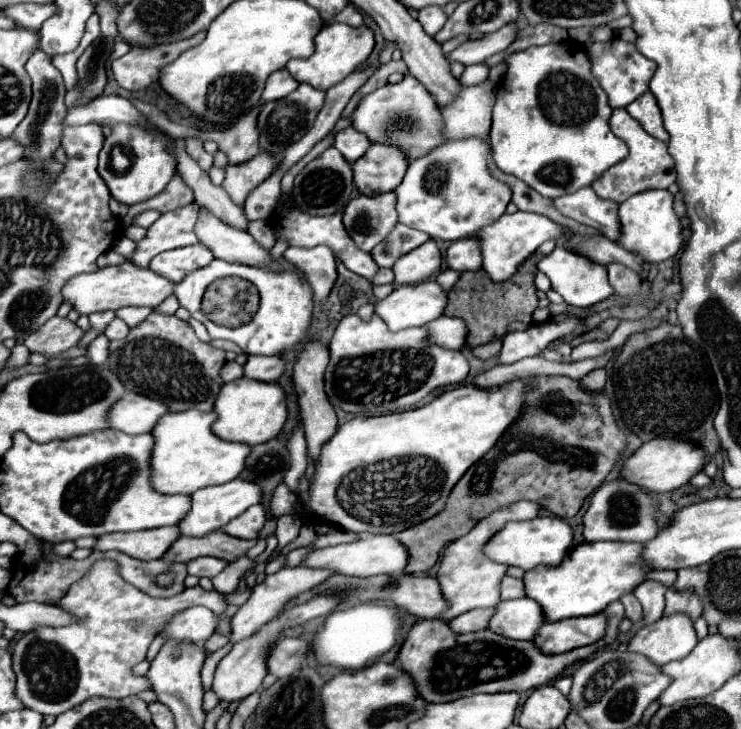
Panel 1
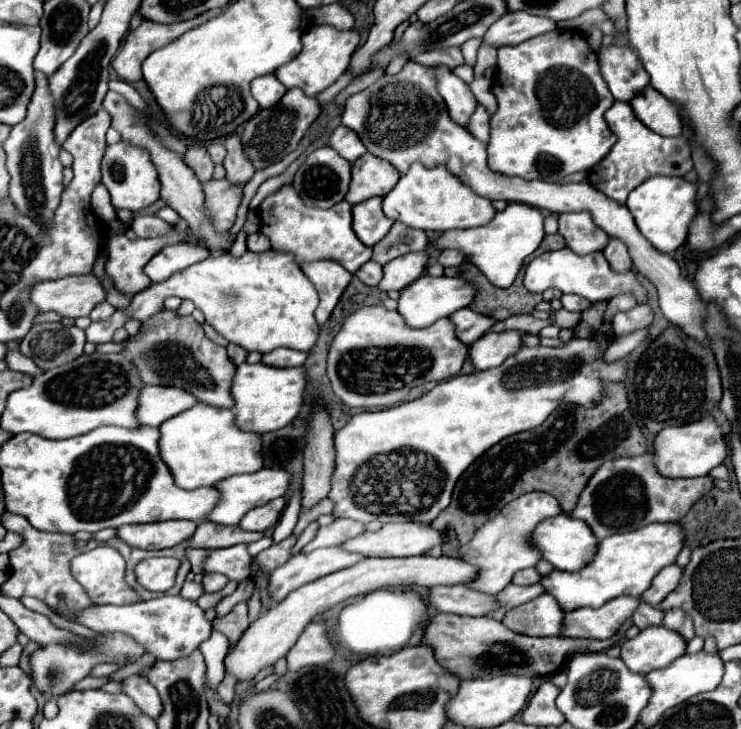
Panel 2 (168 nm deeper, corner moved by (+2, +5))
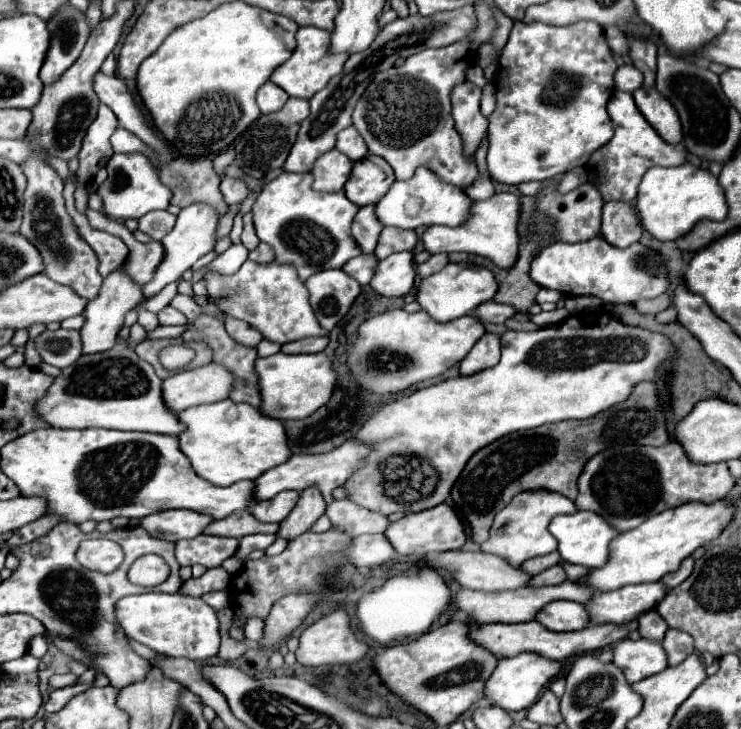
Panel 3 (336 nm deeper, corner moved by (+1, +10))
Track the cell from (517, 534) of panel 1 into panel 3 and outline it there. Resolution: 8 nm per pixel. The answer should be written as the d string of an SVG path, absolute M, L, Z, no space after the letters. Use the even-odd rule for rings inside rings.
M574 512L568 516L556 516L550 526L552 526L552 536L558 540L558 552L562 560L570 564L580 564L586 568L600 568L606 564L608 544L618 534L616 530L612 530L612 526L604 522L604 518L590 512Z

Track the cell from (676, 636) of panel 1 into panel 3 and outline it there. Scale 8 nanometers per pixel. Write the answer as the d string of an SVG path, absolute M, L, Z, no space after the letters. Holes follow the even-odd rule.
M624 638L614 646L612 662L620 666L628 682L634 684L646 676L658 674L664 668L668 668L668 654L662 642L648 638L640 638L640 640Z

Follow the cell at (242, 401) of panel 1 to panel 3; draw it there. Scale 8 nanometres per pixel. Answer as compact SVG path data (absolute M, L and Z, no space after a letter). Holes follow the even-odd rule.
M278 352L268 358L256 360L256 376L258 376L258 392L260 392L260 412L268 418L278 420L300 420L316 412L320 406L328 402L332 396L332 388L336 382L336 374L332 370L332 362L326 354L296 354L288 356Z

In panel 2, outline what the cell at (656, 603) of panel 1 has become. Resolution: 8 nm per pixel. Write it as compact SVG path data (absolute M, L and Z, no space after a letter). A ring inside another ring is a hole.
M669 565L669 567L661 569L657 573L657 577L653 579L651 587L643 593L645 603L649 603L653 607L659 607L659 603L667 597L667 593L671 593L679 585L681 575L683 575L683 569L679 565Z

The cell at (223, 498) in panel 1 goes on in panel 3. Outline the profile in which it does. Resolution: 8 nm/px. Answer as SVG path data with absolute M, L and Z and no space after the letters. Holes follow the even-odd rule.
M348 440L344 442L344 446L328 452L328 454L302 454L302 456L292 456L288 458L284 464L260 474L256 480L254 480L254 502L262 502L262 500L270 500L274 498L278 492L284 492L284 490L304 490L308 486L316 486L320 488L320 492L324 494L326 502L330 504L332 502L332 490L342 486L346 482L346 478L350 478L352 470L360 468L366 454L368 454L370 446L368 444L362 444L362 442L356 442L356 440Z

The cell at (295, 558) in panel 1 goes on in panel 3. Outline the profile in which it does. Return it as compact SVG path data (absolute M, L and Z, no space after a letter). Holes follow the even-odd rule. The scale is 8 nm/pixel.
M334 500L328 504L326 516L330 518L334 530L340 530L352 538L360 534L378 534L390 524L386 516L364 510L348 500Z

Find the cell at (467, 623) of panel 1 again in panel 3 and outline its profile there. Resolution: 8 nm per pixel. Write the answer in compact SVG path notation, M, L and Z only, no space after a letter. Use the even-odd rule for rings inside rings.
M556 564L556 566L544 570L542 574L532 576L530 582L528 582L528 586L558 586L558 584L562 584L564 580L566 580L566 574L564 574L562 566Z

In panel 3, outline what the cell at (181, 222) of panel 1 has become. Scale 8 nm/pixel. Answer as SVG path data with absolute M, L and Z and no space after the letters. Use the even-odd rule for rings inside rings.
M124 266L116 268L110 276L106 276L100 294L96 296L96 300L90 300L88 306L86 306L86 310L84 310L86 324L84 324L82 330L80 330L84 354L96 354L96 352L110 350L110 348L116 344L118 330L122 328L124 314L126 314L128 310L132 310L136 304L140 304L142 298L144 298L144 296L142 296L142 286L140 286L138 282L134 282L134 280L126 274Z

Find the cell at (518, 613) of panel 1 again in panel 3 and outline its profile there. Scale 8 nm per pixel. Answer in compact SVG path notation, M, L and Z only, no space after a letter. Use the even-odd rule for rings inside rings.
M554 600L548 602L538 614L536 622L540 622L548 630L556 632L568 632L568 630L580 630L588 626L588 614L582 604L570 602L570 600Z

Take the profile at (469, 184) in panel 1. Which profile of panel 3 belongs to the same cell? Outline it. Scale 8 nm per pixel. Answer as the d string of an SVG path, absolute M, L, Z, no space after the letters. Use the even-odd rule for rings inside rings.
M420 166L410 180L392 184L388 194L376 204L376 216L384 226L396 226L404 230L416 230L420 226L434 226L434 224L460 226L460 222L464 224L470 218L468 212L472 204L474 200L466 196L464 188L442 182L430 168Z

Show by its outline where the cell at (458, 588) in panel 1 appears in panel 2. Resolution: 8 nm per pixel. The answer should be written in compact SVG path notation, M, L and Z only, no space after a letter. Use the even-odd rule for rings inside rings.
M543 491L525 493L517 499L513 499L511 503L507 503L503 507L503 511L495 519L491 519L491 523L485 523L475 533L475 537L467 545L461 547L461 559L465 559L467 563L471 563L479 569L475 583L471 583L469 587L475 591L497 595L511 583L511 579L517 571L535 567L541 561L541 555L539 555L537 547L533 545L531 535L543 519L549 519L549 517L555 517L561 513L563 513L563 509L561 509L559 501L553 495L543 493Z

